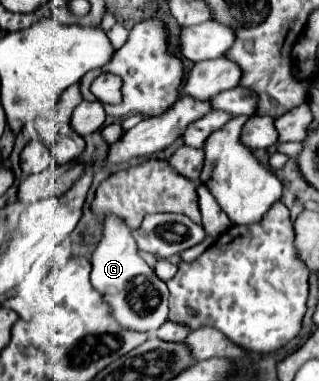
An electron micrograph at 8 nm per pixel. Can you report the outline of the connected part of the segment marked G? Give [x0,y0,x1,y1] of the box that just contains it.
[92,216,168,332]

